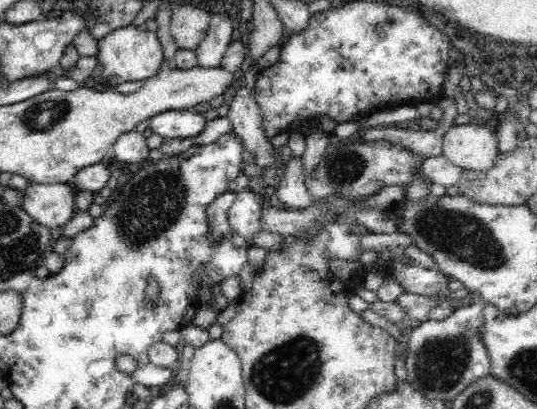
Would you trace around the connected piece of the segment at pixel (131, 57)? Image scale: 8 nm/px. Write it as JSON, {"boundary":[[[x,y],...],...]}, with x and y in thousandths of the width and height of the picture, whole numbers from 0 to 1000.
{"boundary":[[[251,61],[222,68],[199,90],[182,98],[181,152],[192,166],[192,183],[214,188],[222,198],[270,198],[289,188],[305,149],[300,105],[291,81]]]}

